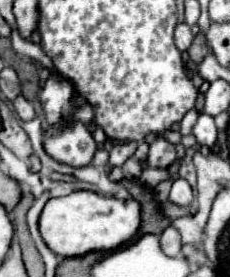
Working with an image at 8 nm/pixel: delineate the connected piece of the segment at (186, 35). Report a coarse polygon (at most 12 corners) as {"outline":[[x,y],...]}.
{"outline":[[186,23],[176,25],[174,43],[178,51],[188,51],[192,31]]}

